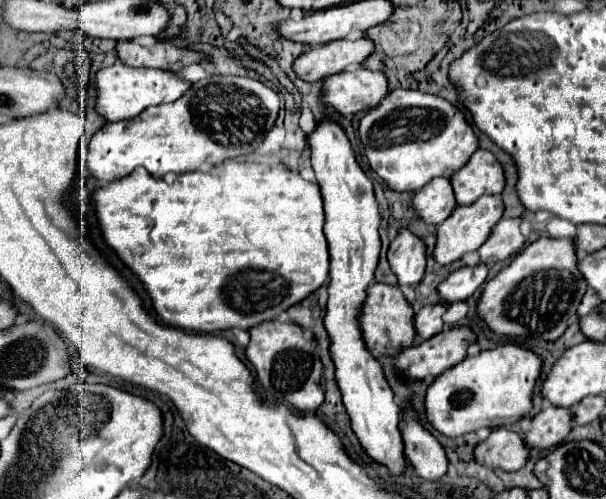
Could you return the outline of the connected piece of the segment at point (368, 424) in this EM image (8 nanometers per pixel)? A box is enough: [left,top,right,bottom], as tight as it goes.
[309,119,407,475]

